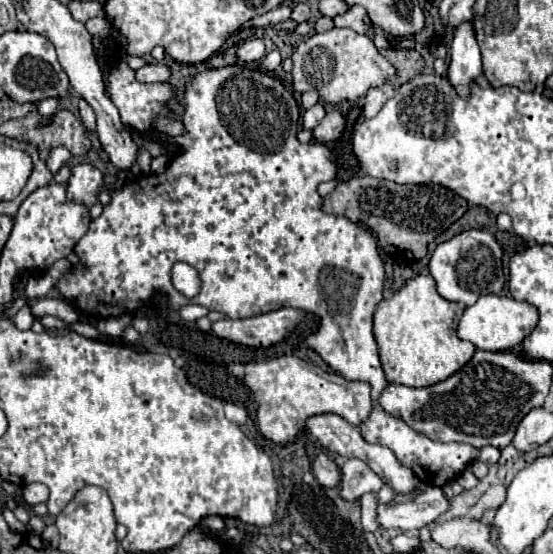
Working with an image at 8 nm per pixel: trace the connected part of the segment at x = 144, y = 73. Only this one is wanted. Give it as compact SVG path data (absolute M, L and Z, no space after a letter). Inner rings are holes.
M146 64L140 70L136 70L136 80L142 80L144 84L148 84L148 82L166 82L168 76L170 76L170 70L164 64Z

